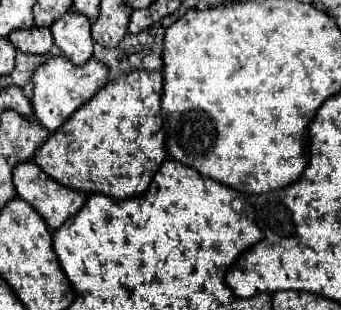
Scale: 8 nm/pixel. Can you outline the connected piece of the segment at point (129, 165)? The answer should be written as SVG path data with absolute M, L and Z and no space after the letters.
M130 71L126 77L106 83L98 95L84 103L58 131L52 133L52 137L48 137L36 151L34 161L54 181L70 189L104 193L114 199L142 195L166 159L160 97L160 71Z

